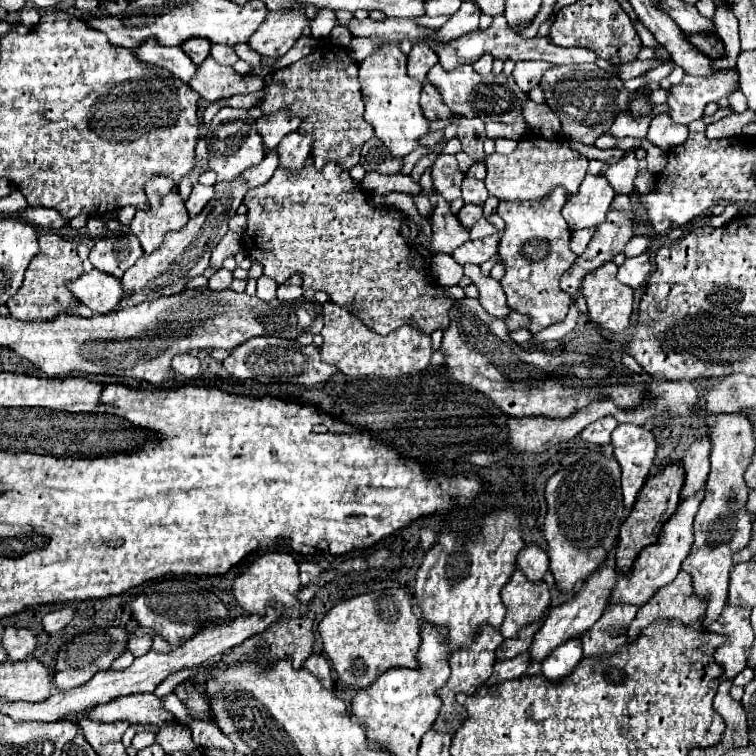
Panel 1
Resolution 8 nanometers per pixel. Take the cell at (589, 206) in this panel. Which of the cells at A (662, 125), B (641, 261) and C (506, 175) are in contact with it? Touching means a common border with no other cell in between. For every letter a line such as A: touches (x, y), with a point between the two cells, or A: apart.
A: apart
B: apart
C: touches (579, 186)

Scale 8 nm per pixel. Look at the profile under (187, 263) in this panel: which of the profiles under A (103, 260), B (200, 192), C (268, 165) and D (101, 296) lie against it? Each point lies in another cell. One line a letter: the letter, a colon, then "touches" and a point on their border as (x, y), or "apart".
A: touches (131, 265)
B: touches (206, 204)
C: touches (242, 182)
D: touches (126, 291)

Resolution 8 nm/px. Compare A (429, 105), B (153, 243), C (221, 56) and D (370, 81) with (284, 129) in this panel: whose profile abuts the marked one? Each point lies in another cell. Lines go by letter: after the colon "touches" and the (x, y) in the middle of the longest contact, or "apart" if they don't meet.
A: apart
B: apart
C: apart
D: apart

